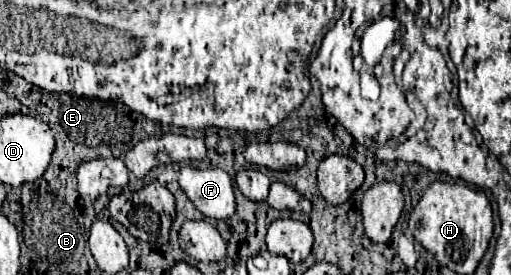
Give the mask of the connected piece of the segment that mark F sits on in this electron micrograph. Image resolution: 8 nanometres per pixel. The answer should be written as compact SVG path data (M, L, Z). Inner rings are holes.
M185 167L179 171L179 187L207 219L229 221L233 217L233 185L231 177L223 169Z

